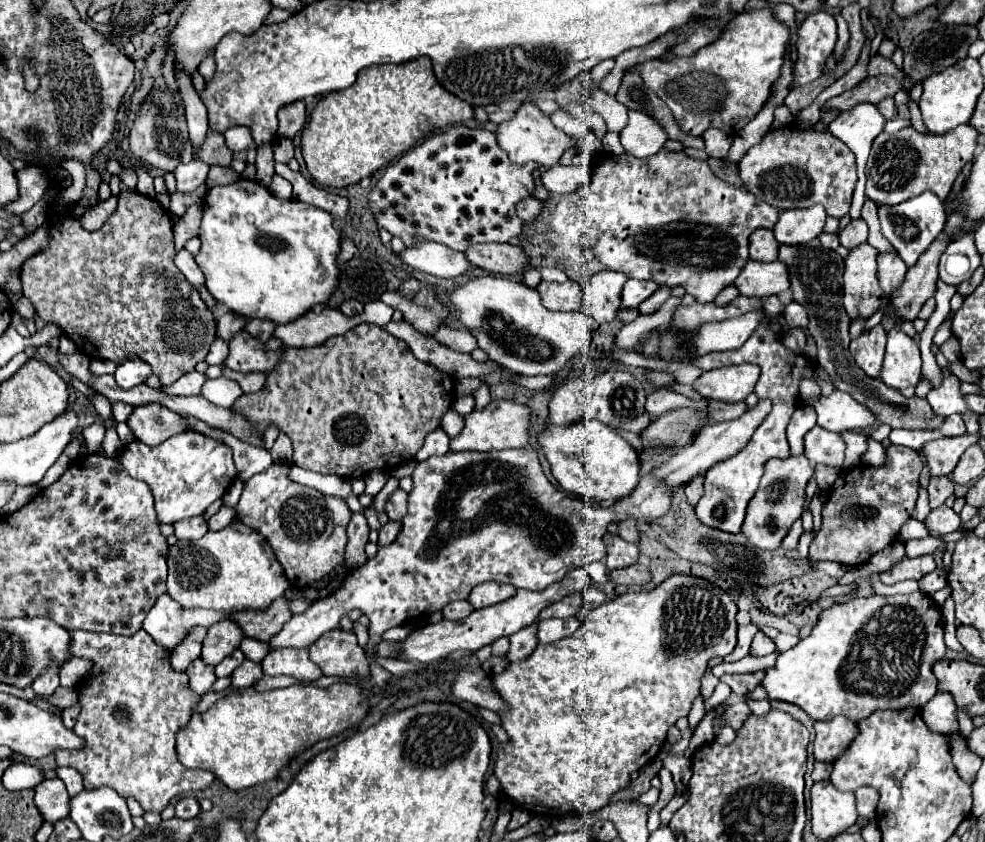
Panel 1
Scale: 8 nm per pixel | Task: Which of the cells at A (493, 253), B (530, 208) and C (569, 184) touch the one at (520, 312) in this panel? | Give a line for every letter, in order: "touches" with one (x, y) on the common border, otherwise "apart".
A: touches (500, 275)
B: apart
C: apart

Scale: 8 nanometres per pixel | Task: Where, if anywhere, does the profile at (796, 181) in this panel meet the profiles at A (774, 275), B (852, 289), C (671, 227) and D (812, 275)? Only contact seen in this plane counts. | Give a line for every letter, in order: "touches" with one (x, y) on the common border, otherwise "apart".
A: apart
B: apart
C: touches (761, 199)
D: apart

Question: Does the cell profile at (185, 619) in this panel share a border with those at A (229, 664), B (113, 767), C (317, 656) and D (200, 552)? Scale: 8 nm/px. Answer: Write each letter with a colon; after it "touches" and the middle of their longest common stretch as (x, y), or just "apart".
A: apart
B: touches (155, 641)
C: apart
D: touches (195, 606)

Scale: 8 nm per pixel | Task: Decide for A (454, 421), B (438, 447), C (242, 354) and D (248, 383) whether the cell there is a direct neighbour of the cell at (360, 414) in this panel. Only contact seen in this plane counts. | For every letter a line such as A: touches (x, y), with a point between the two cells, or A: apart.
A: touches (441, 416)
B: touches (424, 441)
C: touches (277, 363)
D: touches (259, 389)

